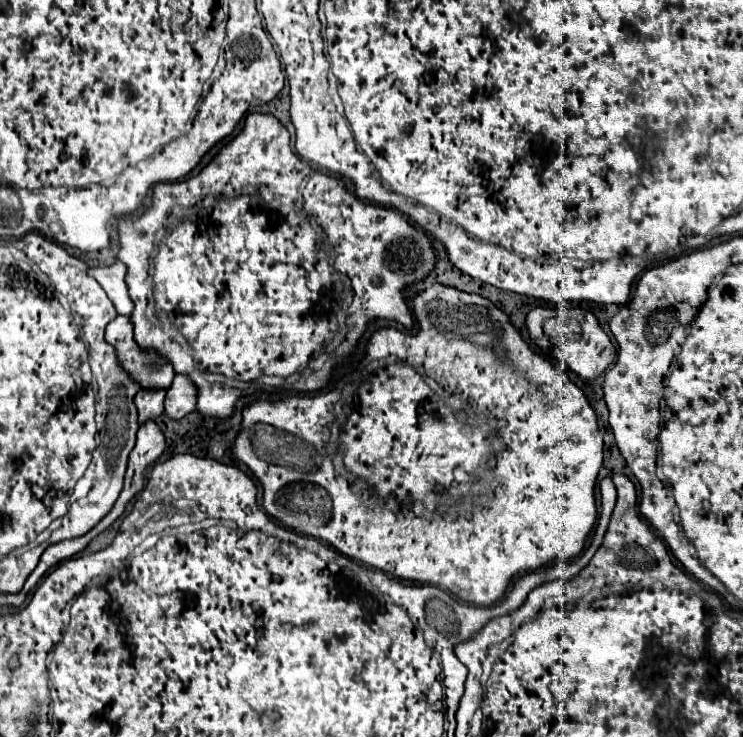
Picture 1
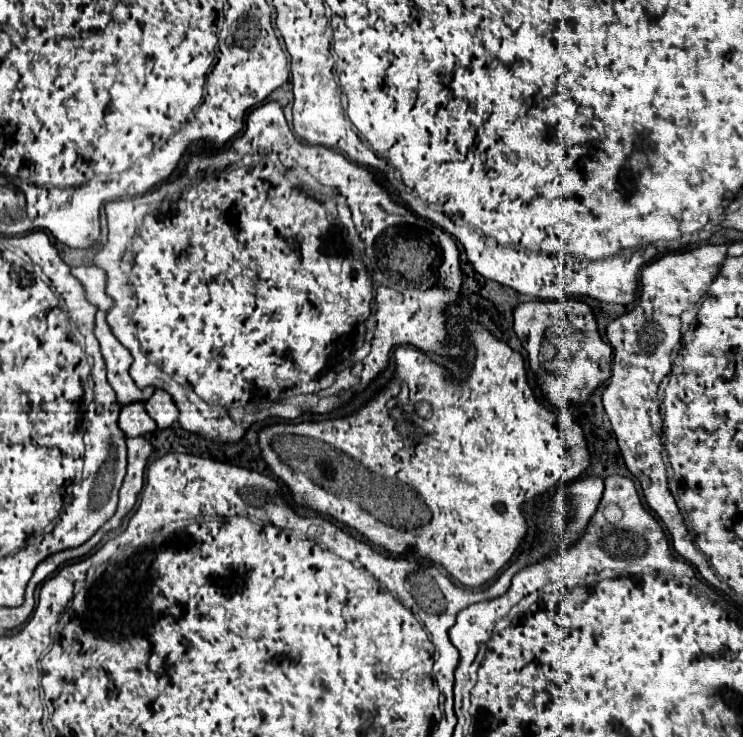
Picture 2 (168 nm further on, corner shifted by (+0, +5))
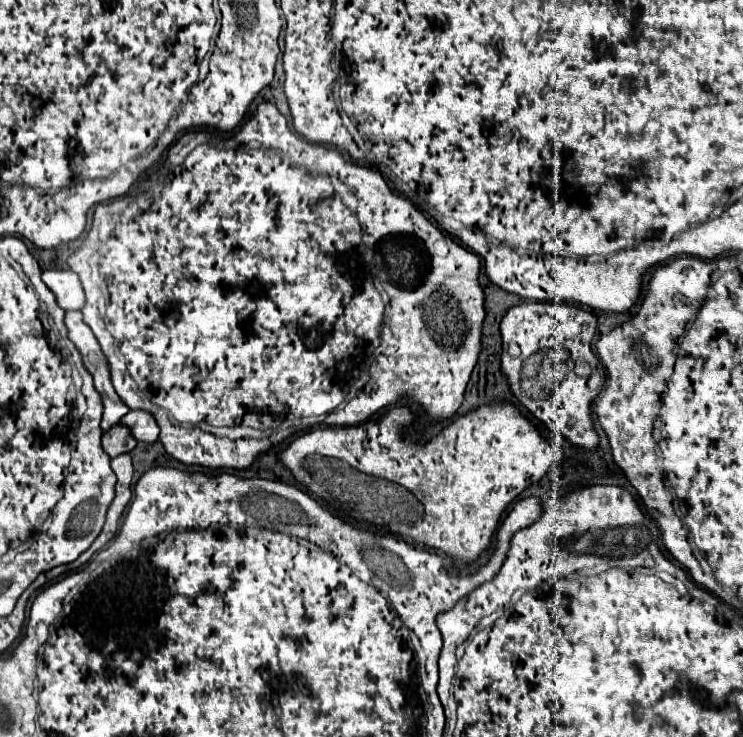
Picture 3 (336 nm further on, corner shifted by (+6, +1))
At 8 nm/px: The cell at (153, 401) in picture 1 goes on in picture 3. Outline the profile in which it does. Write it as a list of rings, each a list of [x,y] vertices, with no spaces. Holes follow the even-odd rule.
[[[120,422],[114,424],[114,428],[110,428],[110,432],[106,432],[102,436],[102,448],[106,450],[106,454],[110,458],[130,452],[134,446],[136,446],[136,442],[134,442],[134,436],[130,436],[130,428],[126,428]]]

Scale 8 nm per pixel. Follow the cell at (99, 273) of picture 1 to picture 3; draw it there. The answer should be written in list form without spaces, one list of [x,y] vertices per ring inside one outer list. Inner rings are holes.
[[[44,270],[44,284],[56,294],[56,300],[66,310],[82,310],[86,296],[82,292],[82,282],[70,270]]]

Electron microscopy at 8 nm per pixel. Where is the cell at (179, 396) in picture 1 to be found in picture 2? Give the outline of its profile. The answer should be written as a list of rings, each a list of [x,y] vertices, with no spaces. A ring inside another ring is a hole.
[[[156,390],[152,394],[152,398],[144,404],[144,408],[146,408],[148,416],[156,422],[158,430],[168,428],[176,420],[176,416],[178,416],[176,404],[172,404],[172,398],[164,390]]]

